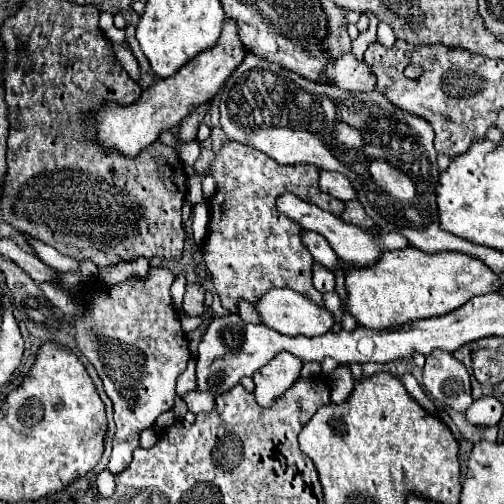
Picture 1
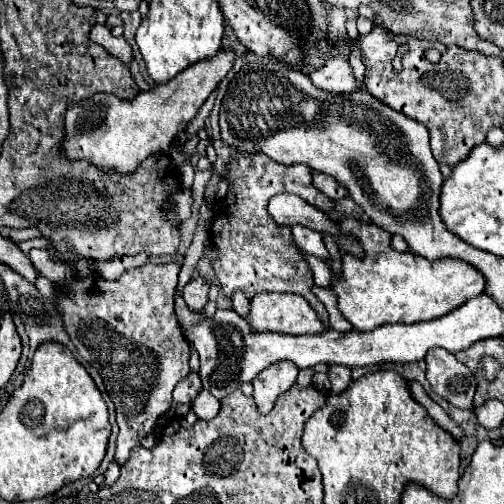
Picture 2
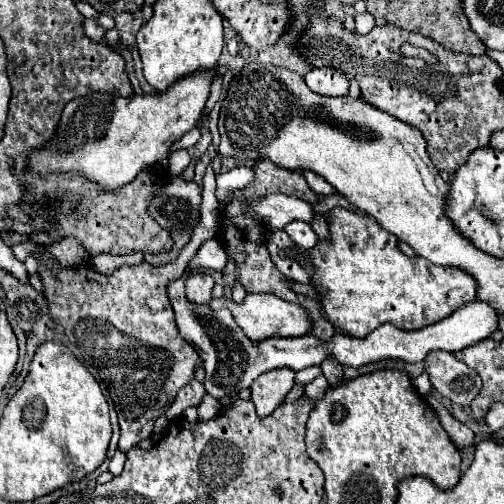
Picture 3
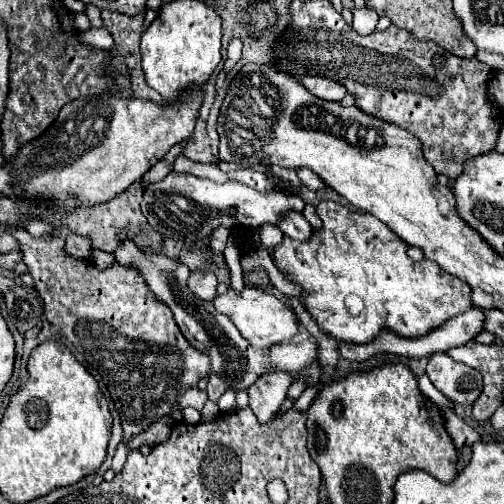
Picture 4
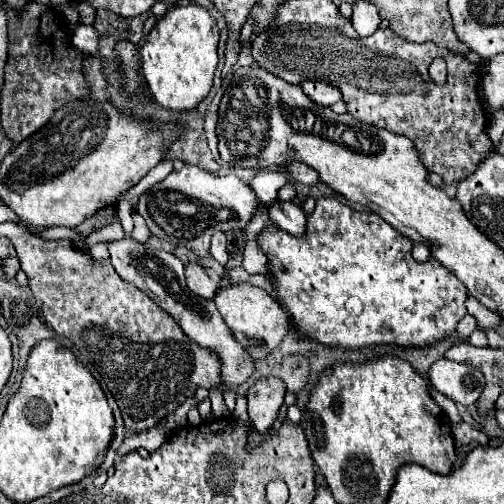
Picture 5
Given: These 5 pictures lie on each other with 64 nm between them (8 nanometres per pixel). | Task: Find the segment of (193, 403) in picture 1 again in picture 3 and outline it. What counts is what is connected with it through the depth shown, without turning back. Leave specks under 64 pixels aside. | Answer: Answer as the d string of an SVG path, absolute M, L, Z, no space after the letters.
M206 394L206 396L202 398L200 406L198 406L198 416L200 416L200 420L212 420L212 418L216 418L216 414L220 412L220 408L222 408L220 402Z

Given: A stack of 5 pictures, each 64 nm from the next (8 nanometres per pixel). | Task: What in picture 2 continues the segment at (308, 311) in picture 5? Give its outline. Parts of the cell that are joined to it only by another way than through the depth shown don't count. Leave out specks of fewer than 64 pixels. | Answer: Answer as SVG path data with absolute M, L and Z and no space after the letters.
M344 216L342 220L338 220L338 226L340 226L338 230L344 236L356 236L356 242L362 246L364 254L354 256L352 252L340 250L342 270L340 270L340 274L332 274L332 282L328 288L336 294L340 314L358 332L370 332L372 328L378 328L380 324L418 324L424 320L434 320L438 316L452 312L466 300L480 296L484 290L484 276L480 276L476 272L476 268L472 268L470 264L464 264L462 260L430 262L412 252L406 252L406 254L396 252L396 250L392 250L392 234L390 232L378 228L374 222L362 222L354 216Z

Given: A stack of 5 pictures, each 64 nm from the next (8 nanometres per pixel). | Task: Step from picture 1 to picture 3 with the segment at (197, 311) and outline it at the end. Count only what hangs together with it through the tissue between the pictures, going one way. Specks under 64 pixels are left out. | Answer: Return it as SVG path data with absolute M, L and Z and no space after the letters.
M192 272L186 280L186 296L196 304L208 304L212 300L212 288L214 280L210 274Z

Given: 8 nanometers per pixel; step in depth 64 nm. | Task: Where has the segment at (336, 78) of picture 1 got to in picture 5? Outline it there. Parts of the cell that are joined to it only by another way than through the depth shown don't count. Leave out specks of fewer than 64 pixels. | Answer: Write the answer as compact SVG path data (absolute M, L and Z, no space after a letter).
M306 80L304 84L300 84L304 94L316 102L318 106L332 106L340 100L340 92L336 92L336 88L332 88L330 84L320 84L320 82L310 82Z

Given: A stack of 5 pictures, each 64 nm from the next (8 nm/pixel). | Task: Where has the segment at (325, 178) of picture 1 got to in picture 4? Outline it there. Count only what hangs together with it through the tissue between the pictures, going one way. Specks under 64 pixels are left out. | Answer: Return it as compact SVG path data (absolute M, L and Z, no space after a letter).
M298 168L296 174L298 174L298 178L302 180L302 184L304 184L306 188L310 188L310 190L320 190L320 188L324 188L324 182L320 180L320 176L316 176L316 172L312 172L310 168Z

